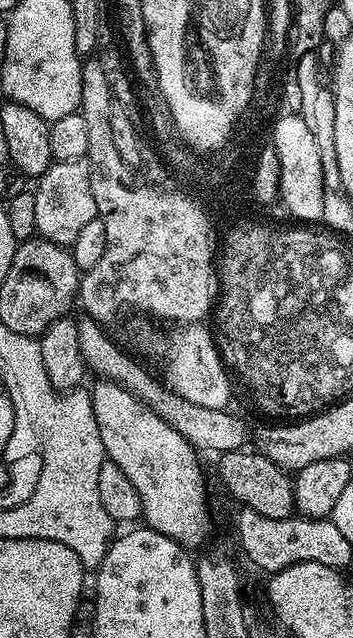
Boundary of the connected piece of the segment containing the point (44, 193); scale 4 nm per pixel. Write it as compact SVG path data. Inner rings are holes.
M85 159L76 161L55 161L43 173L37 176L38 187L33 188L34 200L36 201L36 232L41 238L52 241L56 245L67 249L73 248L76 237L84 230L84 225L88 221L98 218L96 209L96 197L92 197L92 181L90 180L90 170Z

